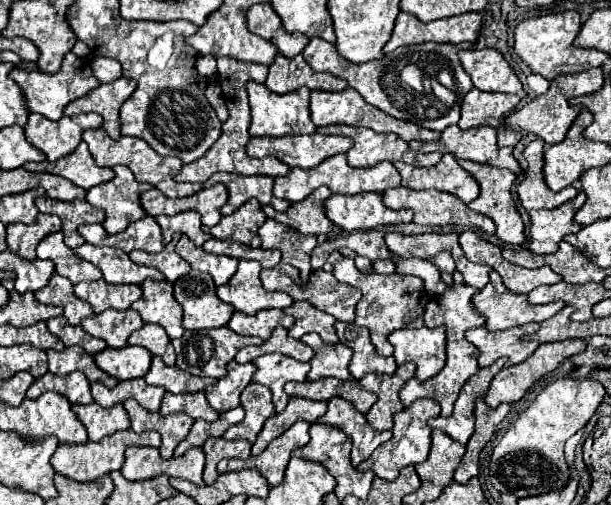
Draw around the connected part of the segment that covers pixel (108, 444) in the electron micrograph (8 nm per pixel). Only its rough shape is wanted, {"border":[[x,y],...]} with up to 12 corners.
{"border":[[118,431],[84,445],[58,445],[52,467],[90,483],[124,465],[132,445],[160,447],[156,431]]}

